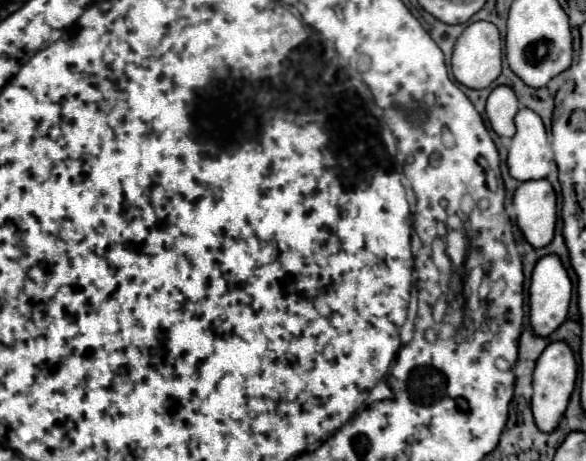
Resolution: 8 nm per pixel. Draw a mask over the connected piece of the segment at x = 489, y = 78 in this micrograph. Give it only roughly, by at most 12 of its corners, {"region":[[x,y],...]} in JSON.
{"region":[[485,20],[469,24],[451,70],[467,88],[501,74],[501,36]]}

